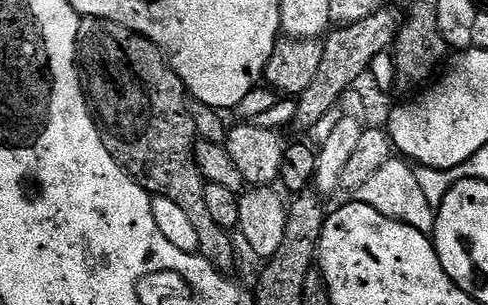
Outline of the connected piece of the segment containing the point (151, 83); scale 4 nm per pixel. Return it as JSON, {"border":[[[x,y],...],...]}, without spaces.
{"border":[[[85,17],[81,20],[81,28],[77,34],[77,61],[89,110],[111,157],[144,191],[154,197],[171,197],[175,205],[180,205],[183,213],[187,213],[191,225],[195,225],[195,233],[199,237],[197,251],[219,270],[232,272],[233,262],[237,259],[237,251],[233,248],[234,236],[215,225],[211,209],[207,209],[206,181],[193,156],[193,147],[199,142],[199,138],[191,110],[191,96],[185,89],[184,81],[173,72],[165,52],[147,37],[115,21]]]}

